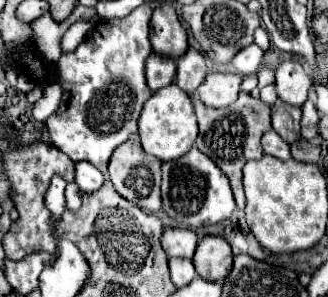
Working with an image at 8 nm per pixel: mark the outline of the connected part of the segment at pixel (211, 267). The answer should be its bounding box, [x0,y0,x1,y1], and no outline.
[193,235,233,281]

